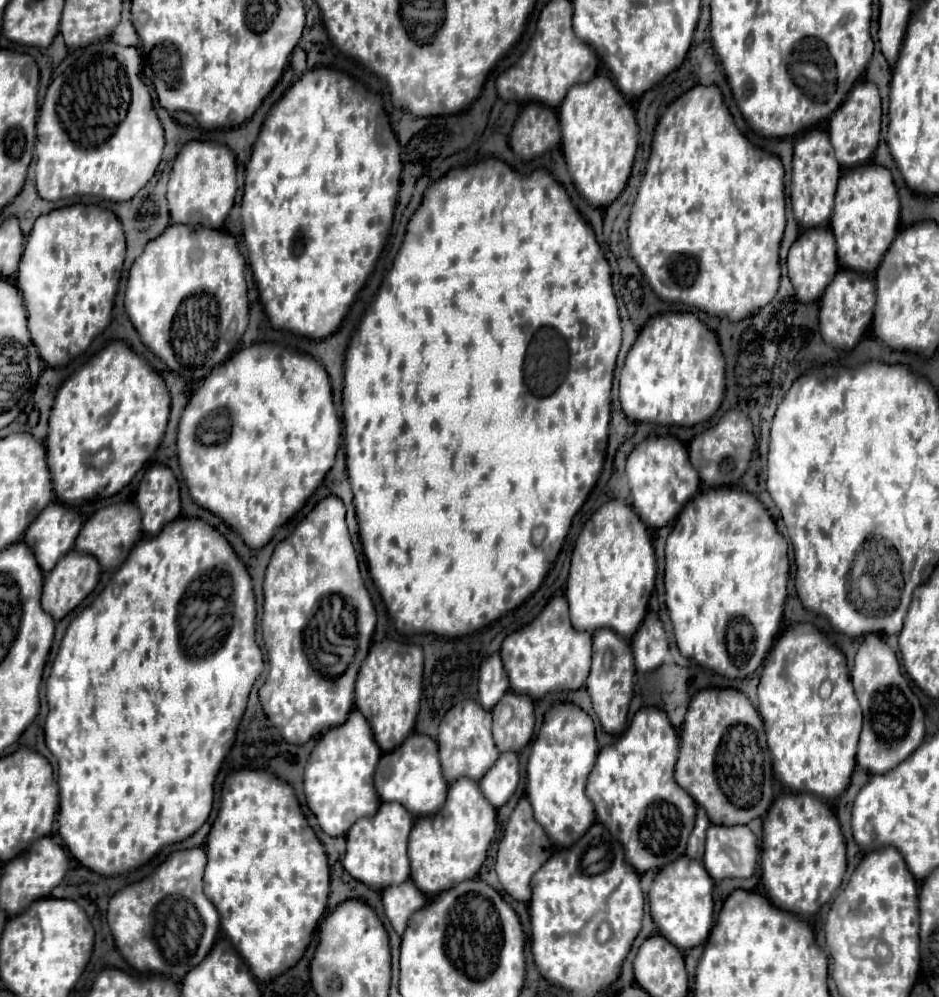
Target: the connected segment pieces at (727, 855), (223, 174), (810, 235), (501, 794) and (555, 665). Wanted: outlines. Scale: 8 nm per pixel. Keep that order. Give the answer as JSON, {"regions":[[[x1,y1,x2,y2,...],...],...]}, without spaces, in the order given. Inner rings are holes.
{"regions":[[[709,825,703,865,715,881,725,877,751,877,757,867,757,837,749,831,747,825]],[[189,141,179,151,171,179,169,179,169,213,171,223,189,223,189,225,205,225,219,229,225,223,227,213,233,207,235,191,237,191,237,165,235,155,227,145,211,143,211,141]],[[823,227,823,229,805,229,805,231,801,231,799,239,791,245,789,255,787,255,787,271,789,271,791,283,797,291,797,297,803,303,819,301,825,287,831,283,831,279,839,271,839,261,835,261,835,257,837,257,835,237,831,237,831,229,827,229,827,227]],[[513,751,501,753,499,761,487,771,487,777,479,781,479,787,493,807,501,807,513,795,519,781,519,757]],[[557,595,529,625,505,637,501,645,501,659,509,675,511,691,515,693,539,699,553,689,579,689,585,685,591,667,591,633,573,629,567,601]]]}

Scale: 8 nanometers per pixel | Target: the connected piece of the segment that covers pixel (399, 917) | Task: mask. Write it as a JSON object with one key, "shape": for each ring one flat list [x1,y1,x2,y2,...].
{"shape":[[411,879,403,881,403,885,389,885,383,891,385,913,399,935,405,931,409,917,415,911,419,911,425,903,427,903,427,897,417,889,417,885]]}

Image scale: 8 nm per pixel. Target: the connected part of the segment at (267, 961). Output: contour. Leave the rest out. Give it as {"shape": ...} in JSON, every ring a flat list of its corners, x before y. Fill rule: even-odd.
{"shape":[[241,769,225,779,221,807,207,837,205,895,219,911,221,929,259,981,277,977,301,959,327,907,329,863,321,841,301,811,293,787,275,773]]}

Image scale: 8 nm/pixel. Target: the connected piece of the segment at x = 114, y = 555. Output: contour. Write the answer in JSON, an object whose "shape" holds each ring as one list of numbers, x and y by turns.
{"shape":[[113,503,107,505,103,509,99,509,97,513,93,513,83,529,79,531,79,537,75,541,75,549,81,553,91,553,99,559,101,567,107,571,115,571,123,565,123,561,127,559,131,547,139,541,141,537,141,513,139,507,135,503]]}

